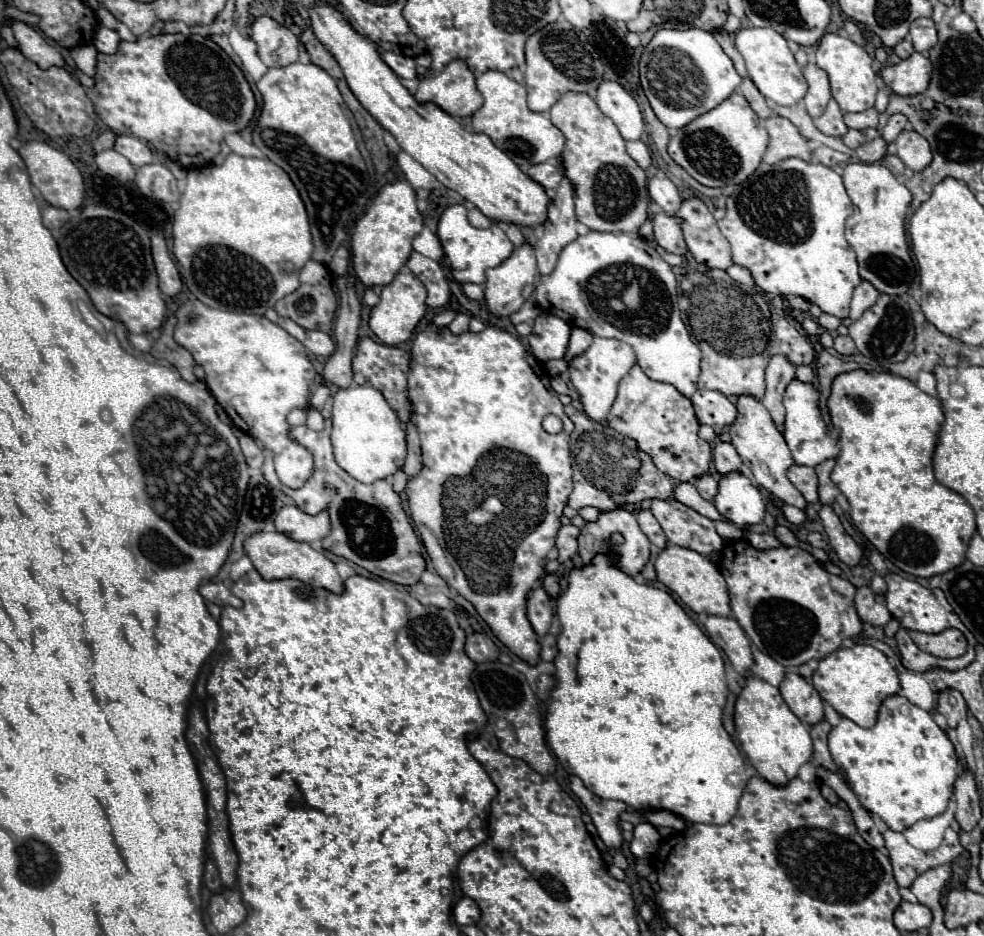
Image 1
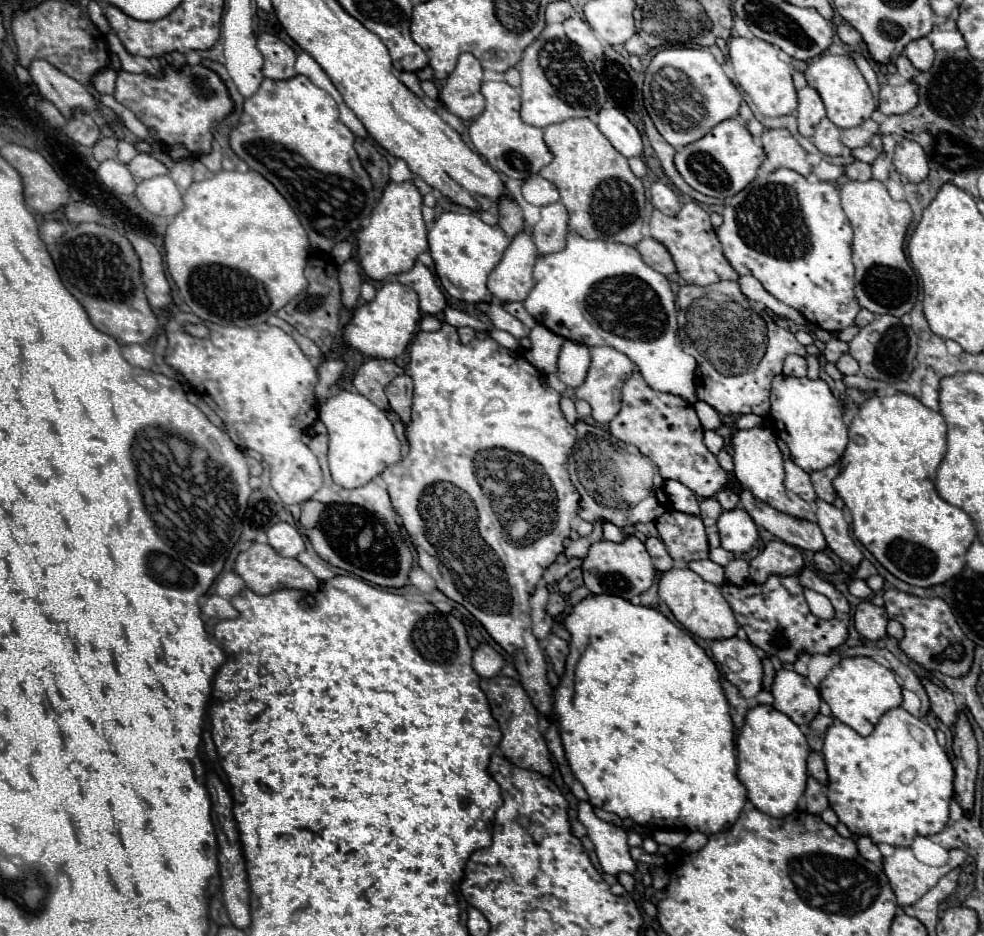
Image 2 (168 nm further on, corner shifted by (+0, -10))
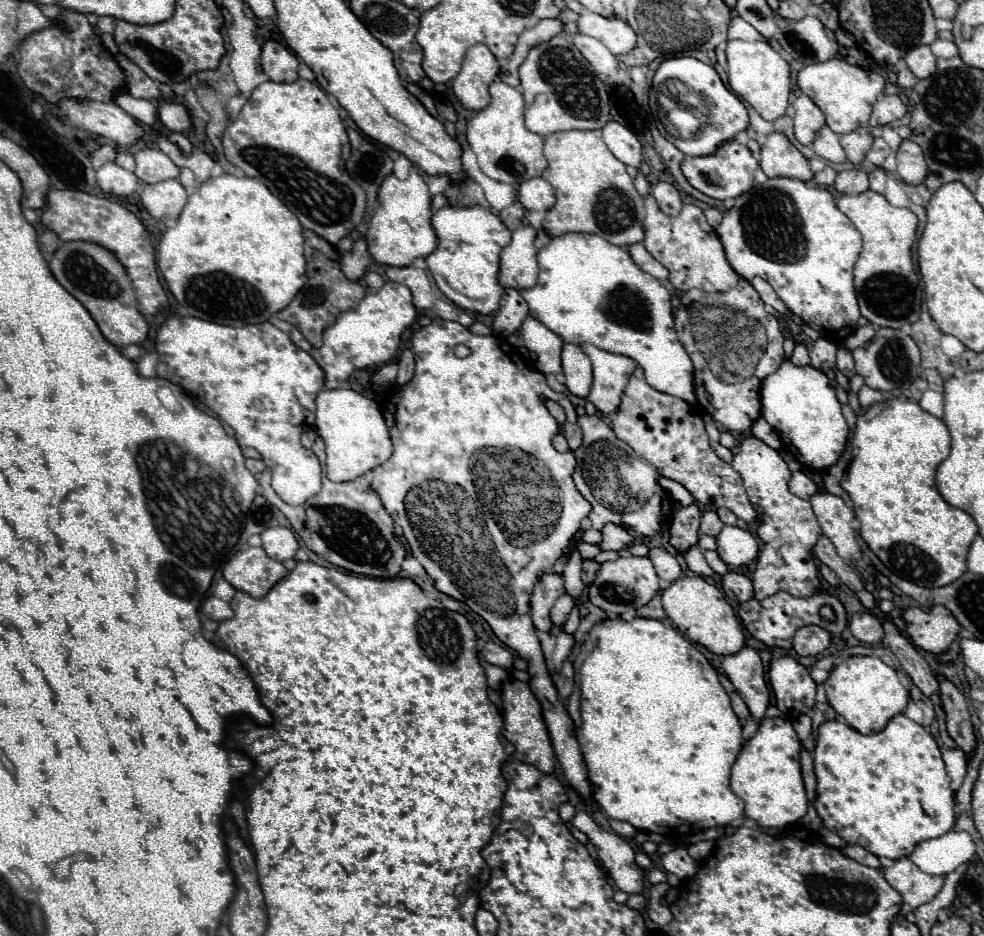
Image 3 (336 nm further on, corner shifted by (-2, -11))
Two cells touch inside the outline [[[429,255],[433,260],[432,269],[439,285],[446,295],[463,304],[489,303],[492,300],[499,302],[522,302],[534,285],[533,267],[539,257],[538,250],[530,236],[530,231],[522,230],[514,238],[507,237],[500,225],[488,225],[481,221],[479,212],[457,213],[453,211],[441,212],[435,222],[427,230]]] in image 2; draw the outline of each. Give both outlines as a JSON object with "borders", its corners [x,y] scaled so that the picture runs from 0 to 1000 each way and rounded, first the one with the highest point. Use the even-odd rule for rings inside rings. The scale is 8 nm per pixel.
{"borders":[[[[448,226],[434,246],[436,272],[440,278],[439,287],[446,304],[453,315],[471,325],[497,324],[503,321],[495,307],[498,291],[508,281],[512,268],[518,262],[508,240],[496,240],[489,236],[487,226]]],[[[530,246],[519,254],[508,281],[495,298],[495,307],[507,323],[530,323],[543,304],[542,285],[548,275],[539,247]]]]}

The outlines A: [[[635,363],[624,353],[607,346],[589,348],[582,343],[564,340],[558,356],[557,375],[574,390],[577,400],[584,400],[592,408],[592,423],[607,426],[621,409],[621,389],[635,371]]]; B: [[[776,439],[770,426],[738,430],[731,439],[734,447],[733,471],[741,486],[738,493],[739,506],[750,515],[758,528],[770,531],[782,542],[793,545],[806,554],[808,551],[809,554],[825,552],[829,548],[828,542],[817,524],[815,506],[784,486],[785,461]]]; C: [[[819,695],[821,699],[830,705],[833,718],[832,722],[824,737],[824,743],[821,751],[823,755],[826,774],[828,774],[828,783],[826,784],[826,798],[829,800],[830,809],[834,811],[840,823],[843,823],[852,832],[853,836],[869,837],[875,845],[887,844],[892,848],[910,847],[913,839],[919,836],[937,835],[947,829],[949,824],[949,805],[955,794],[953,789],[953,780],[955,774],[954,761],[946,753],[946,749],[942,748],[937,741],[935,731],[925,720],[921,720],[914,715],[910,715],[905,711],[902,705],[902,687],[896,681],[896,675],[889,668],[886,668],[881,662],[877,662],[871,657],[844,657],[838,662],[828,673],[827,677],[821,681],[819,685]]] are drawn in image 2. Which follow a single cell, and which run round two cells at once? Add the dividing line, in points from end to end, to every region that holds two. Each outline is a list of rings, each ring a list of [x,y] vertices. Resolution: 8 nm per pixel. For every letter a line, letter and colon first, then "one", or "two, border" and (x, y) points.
A: two, border (589, 348), (590, 363), (585, 378), (574, 391)
B: two, border (741, 488), (745, 487), (756, 498), (773, 506), (780, 512), (816, 522)
C: two, border (900, 707), (890, 708), (865, 736), (860, 735), (848, 724), (838, 719), (835, 720)

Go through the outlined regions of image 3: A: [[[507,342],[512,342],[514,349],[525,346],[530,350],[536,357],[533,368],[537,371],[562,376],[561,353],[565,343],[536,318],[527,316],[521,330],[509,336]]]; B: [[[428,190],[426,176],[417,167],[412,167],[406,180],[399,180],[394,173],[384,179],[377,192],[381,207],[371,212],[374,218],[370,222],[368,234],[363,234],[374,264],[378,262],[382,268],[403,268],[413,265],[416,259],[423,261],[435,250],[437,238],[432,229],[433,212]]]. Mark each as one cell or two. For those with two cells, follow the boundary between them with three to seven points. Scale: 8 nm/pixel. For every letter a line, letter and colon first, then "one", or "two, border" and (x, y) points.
A: one
B: one

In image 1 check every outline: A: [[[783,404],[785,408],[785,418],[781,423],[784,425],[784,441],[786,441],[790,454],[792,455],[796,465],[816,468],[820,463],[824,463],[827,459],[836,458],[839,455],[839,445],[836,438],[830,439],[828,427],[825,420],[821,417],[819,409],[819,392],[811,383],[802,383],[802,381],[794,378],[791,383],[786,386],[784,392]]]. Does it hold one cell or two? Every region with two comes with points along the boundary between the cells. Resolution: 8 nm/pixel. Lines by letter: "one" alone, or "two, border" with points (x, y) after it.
A: one

